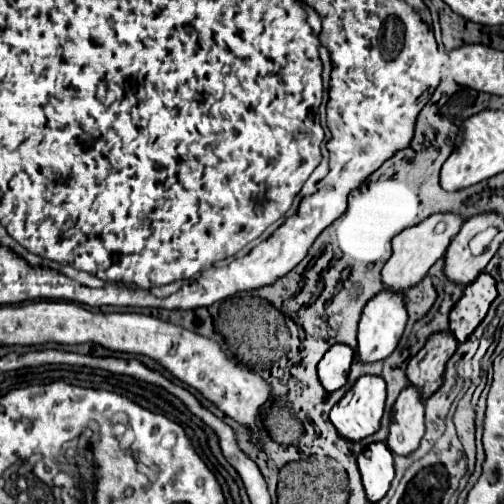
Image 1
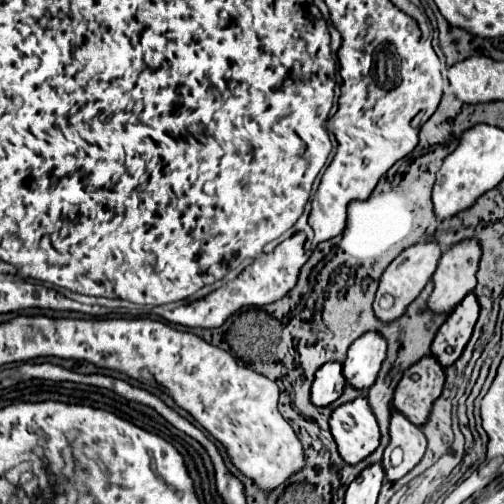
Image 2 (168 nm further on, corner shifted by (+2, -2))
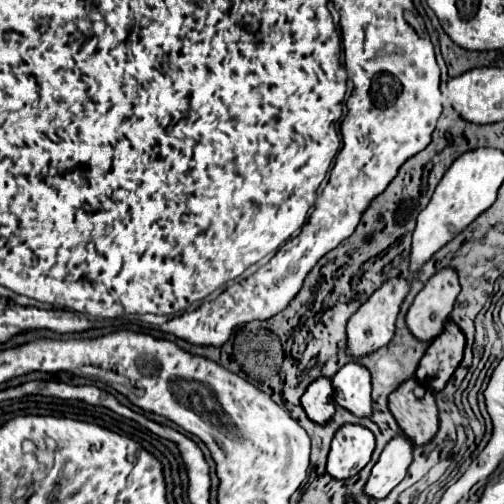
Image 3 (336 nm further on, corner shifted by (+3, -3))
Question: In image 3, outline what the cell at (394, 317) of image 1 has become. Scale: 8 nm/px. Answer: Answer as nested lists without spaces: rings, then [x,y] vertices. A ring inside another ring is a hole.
[[[359,362],[345,364],[333,376],[335,402],[357,416],[371,414],[371,376]]]

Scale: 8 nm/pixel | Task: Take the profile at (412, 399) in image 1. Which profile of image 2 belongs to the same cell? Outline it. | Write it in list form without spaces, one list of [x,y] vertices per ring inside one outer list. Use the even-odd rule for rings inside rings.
[[[394,411],[390,419],[390,443],[384,449],[384,459],[382,459],[384,481],[394,483],[400,477],[404,477],[422,459],[424,451],[426,451],[426,437],[422,429],[412,425],[402,413]],[[394,449],[402,449],[400,465],[390,463],[390,455]]]

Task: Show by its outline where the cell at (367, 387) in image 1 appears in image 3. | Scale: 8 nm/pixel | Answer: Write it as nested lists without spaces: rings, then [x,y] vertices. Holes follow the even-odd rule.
[[[343,424],[331,442],[327,472],[337,480],[351,478],[367,466],[373,450],[375,436],[369,428],[359,424]]]

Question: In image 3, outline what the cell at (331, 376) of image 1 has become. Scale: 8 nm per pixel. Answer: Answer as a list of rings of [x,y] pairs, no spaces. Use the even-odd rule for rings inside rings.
[[[321,376],[315,382],[311,382],[307,386],[305,394],[301,396],[301,406],[307,412],[307,416],[317,424],[325,424],[327,420],[331,420],[331,416],[335,412],[331,378]]]

